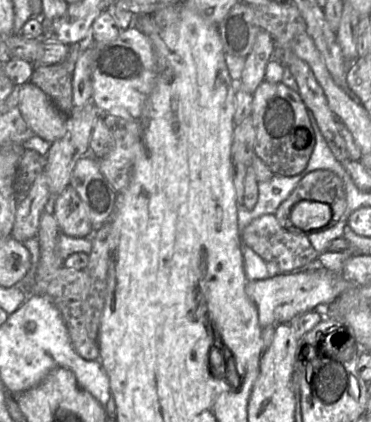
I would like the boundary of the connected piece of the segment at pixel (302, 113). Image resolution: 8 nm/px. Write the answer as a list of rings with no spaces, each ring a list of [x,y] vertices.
[[[264,80],[253,94],[251,116],[256,128],[256,155],[274,174],[294,176],[301,173],[309,162],[316,139],[309,111],[299,92],[282,82]]]

